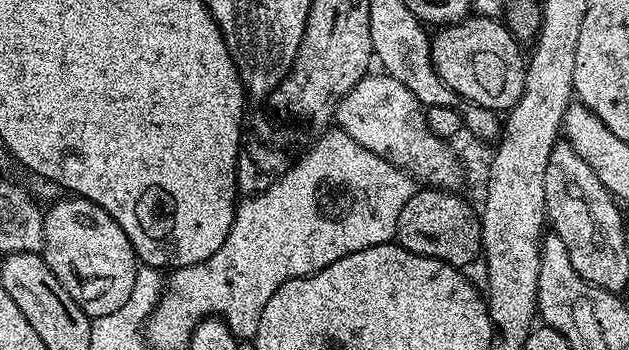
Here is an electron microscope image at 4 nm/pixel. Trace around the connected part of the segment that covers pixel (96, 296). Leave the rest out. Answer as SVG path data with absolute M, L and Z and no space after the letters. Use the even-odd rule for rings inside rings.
M73 194L53 201L45 209L42 222L44 226L44 242L40 253L46 261L48 270L56 274L60 286L68 290L68 294L84 310L87 316L103 316L112 314L112 310L120 310L124 302L128 302L128 294L132 294L132 286L136 286L136 274L140 267L140 261L134 254L132 242L128 242L128 234L120 230L117 222L107 214L98 204Z

